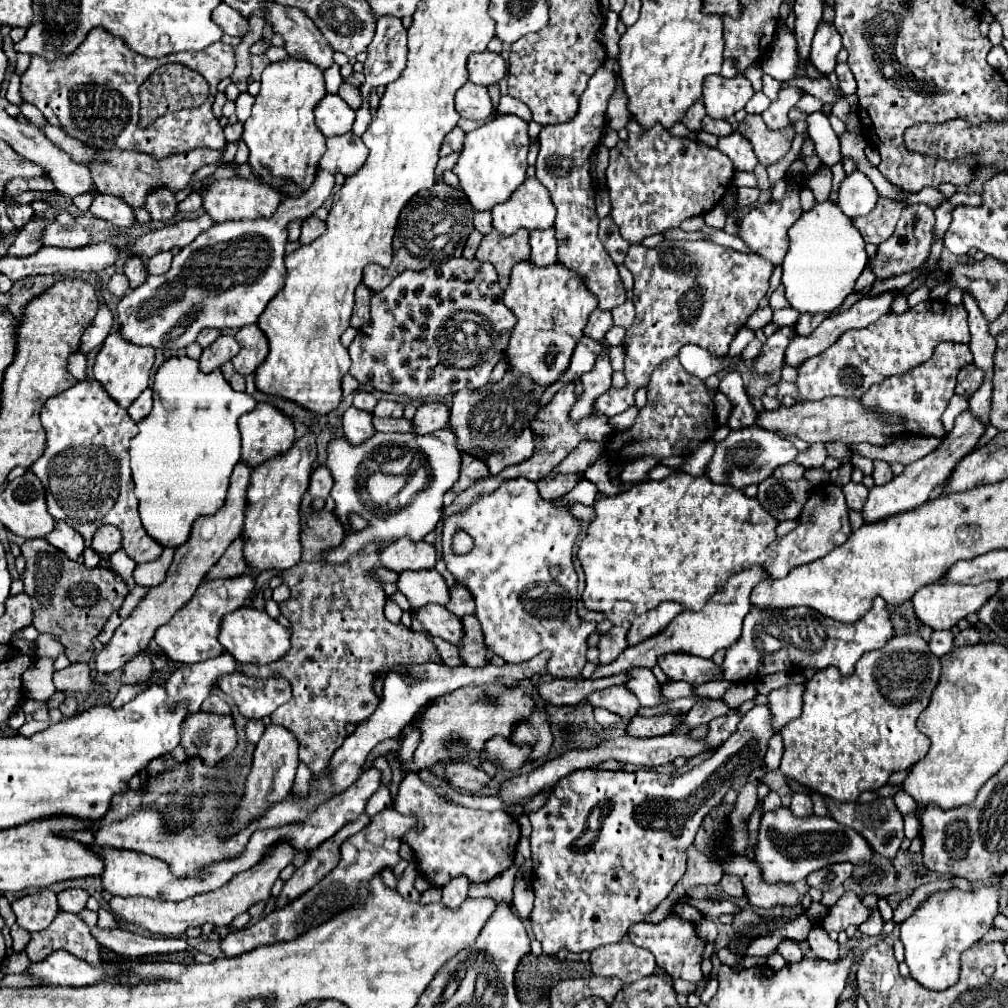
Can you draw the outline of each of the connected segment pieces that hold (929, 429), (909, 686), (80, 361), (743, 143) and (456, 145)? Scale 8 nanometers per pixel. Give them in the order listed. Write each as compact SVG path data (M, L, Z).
M940 343L940 345L936 347L934 355L932 355L926 363L922 363L922 365L918 365L918 367L902 373L902 375L894 375L894 377L890 377L890 379L884 379L882 383L874 385L874 387L862 397L862 403L864 403L866 407L870 407L870 409L880 409L880 411L886 411L886 413L900 413L900 415L904 415L904 417L906 417L904 427L906 427L906 433L908 433L908 435L944 437L946 433L944 433L944 429L942 429L940 415L944 413L944 409L948 407L950 397L954 395L958 371L960 371L962 367L970 365L970 363L974 363L974 361L972 361L972 353L970 353L970 347L968 347L968 345L960 345L960 343Z
M900 635L900 637L892 637L884 649L880 651L868 651L868 655L860 657L860 663L856 663L856 671L850 677L840 675L840 671L836 667L828 667L824 671L818 671L804 689L802 695L802 715L794 721L790 721L784 729L782 729L782 739L784 739L784 757L780 763L780 771L788 777L794 779L806 787L812 787L814 791L828 795L836 801L856 801L864 791L876 791L882 785L888 783L890 775L896 771L906 771L910 769L916 761L924 759L924 755L930 749L930 739L918 731L916 727L916 719L920 715L920 711L924 711L924 707L928 707L928 699L932 697L932 691L936 689L936 683L940 681L940 659L936 655L932 655L932 651L928 651L928 643L924 643L924 639L920 635Z
M74 353L68 357L68 371L78 379L86 381L86 355L84 353Z
M732 133L718 141L718 151L722 151L734 165L734 171L754 171L758 165L756 155L752 153L752 145L740 133Z
M454 127L454 129L446 135L446 139L444 139L442 147L440 147L440 157L446 157L446 155L450 155L450 153L454 153L454 151L462 151L462 147L464 147L464 137L466 137L466 133L464 133L460 127Z

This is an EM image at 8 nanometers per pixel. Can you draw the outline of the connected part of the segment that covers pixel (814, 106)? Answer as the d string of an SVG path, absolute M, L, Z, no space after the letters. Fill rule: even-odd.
M804 95L796 107L798 107L800 111L804 111L804 113L810 115L810 113L814 113L814 111L820 111L820 109L824 107L824 103L822 103L820 99L812 97L812 95Z

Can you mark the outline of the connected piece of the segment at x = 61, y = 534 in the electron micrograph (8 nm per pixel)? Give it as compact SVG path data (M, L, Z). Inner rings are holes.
M56 521L56 527L44 539L56 549L64 551L64 555L68 555L68 559L72 561L76 561L84 553L84 539L64 521Z

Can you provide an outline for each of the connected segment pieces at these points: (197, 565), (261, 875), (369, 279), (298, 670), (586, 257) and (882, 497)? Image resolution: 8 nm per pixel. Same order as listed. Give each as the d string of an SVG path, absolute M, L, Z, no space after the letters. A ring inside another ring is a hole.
M238 463L234 467L232 477L230 477L228 495L226 495L226 501L220 507L220 511L216 511L214 515L196 519L190 539L182 547L178 547L174 553L174 561L166 573L166 581L148 591L144 601L140 601L140 605L134 609L134 613L118 627L118 631L114 633L110 643L94 655L94 669L98 673L112 673L112 671L120 669L126 661L144 653L148 649L156 629L162 627L164 623L168 623L168 619L172 619L172 615L180 607L184 607L184 603L188 603L192 599L194 591L198 589L198 585L204 579L204 575L208 573L208 569L222 557L226 547L236 537L240 537L242 525L244 525L244 505L246 505L246 489L250 485L250 473L252 473L252 469L242 463Z
M280 843L274 845L258 865L254 865L244 873L238 873L230 883L220 887L220 891L196 895L184 901L162 901L162 899L148 899L148 897L112 897L110 909L116 915L120 915L122 921L138 925L150 931L152 935L164 935L164 937L180 937L190 927L200 927L204 923L212 923L218 927L230 925L236 915L248 911L254 903L270 897L270 889L274 881L278 879L280 871L292 863L292 859L294 859L294 849L288 843Z
M440 181L434 187L416 193L398 217L398 227L396 227L396 235L394 235L394 243L392 243L394 245L392 265L388 269L378 267L378 265L364 267L362 283L372 293L376 293L376 291L382 291L396 275L400 275L406 269L422 271L426 267L438 265L452 257L460 257L462 255L460 247L464 247L464 235L468 235L468 231L474 231L472 217L474 217L474 209L468 203L462 189L454 189ZM418 233L436 233L436 237L430 243L426 243L424 239L418 237Z
M320 509L320 511L312 511L308 515L306 529L302 531L302 537L300 537L302 561L296 567L282 573L284 583L292 591L290 599L280 603L282 615L292 623L292 627L288 629L292 635L292 647L290 647L288 655L282 657L280 661L268 663L264 667L258 667L258 665L244 665L242 667L242 673L250 675L250 677L278 675L278 677L284 677L290 681L292 699L286 705L278 707L270 719L272 719L272 723L284 725L286 729L290 729L296 735L296 739L300 743L300 761L306 763L312 773L322 771L330 763L334 751L348 737L346 725L348 723L358 725L358 723L366 721L374 713L374 709L378 707L378 699L372 691L372 681L376 679L376 675L380 673L382 667L386 667L386 665L442 663L432 639L426 633L406 629L402 623L390 623L384 617L384 603L386 603L384 583L378 581L376 577L372 577L372 571L382 567L380 551L384 549L384 545L368 543L364 549L360 549L360 553L352 555L352 559L348 559L348 563L340 563L340 567L328 567L328 563L320 563L320 555L332 547L338 547L342 543L342 537L344 537L344 531L342 531L342 525L336 521L334 513Z
M600 67L588 81L586 91L580 97L580 109L574 119L560 125L544 125L538 143L540 153L536 161L536 179L550 191L556 207L556 241L558 263L578 273L588 291L596 295L598 309L614 309L626 301L626 289L620 281L618 269L604 251L598 239L598 215L594 211L594 189L590 177L590 155L602 139L606 129L606 107L616 89L616 73Z
M970 411L962 413L962 415L956 419L956 425L954 425L952 433L946 435L944 443L942 443L936 451L932 451L930 455L918 459L916 463L906 465L906 467L904 467L904 473L898 475L898 477L894 477L890 483L886 483L886 485L882 485L882 487L872 487L872 489L870 489L870 497L868 497L868 501L866 501L866 505L864 505L864 511L862 511L864 521L866 521L866 523L874 523L874 521L878 521L878 519L886 519L886 517L890 517L890 515L904 513L904 511L910 511L910 509L914 509L914 507L926 503L930 491L932 491L938 483L946 481L946 477L952 473L952 467L958 463L958 459L962 459L964 455L968 455L968 453L978 445L978 441L980 441L982 435L984 435L984 425L982 425L980 421L976 421L976 419L970 415Z

